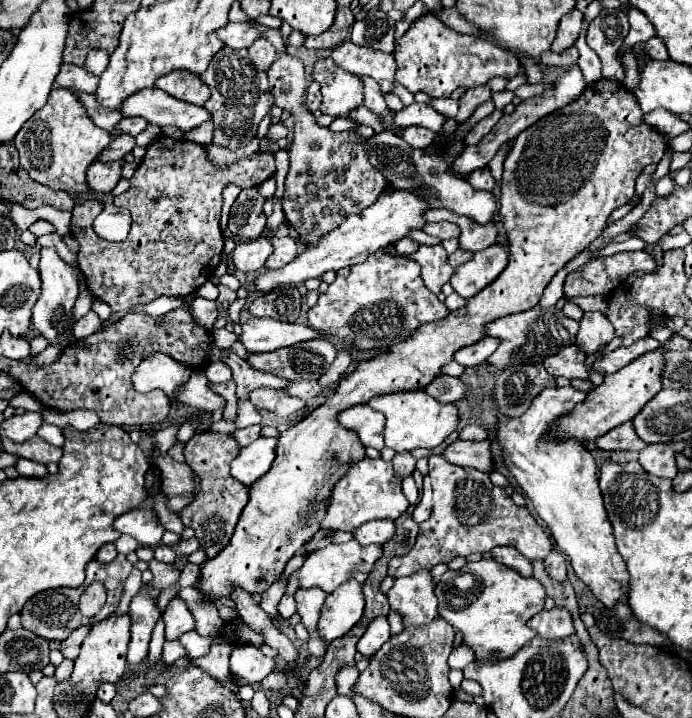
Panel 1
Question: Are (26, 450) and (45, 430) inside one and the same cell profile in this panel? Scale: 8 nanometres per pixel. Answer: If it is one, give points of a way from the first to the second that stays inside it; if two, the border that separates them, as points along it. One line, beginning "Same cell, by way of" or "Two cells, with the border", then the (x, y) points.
Two cells, with the border (37, 436), (41, 437), (44, 441), (50, 443), (50, 445), (55, 445), (56, 447), (62, 448)

